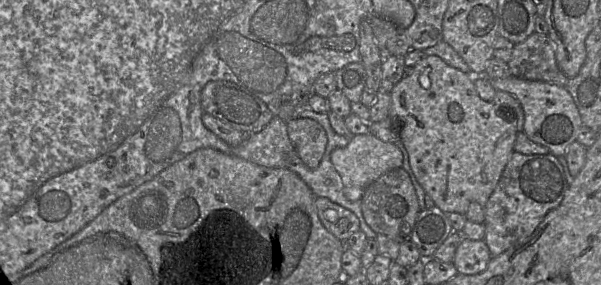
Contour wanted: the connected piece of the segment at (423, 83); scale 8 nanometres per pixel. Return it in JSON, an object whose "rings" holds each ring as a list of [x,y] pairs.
{"rings":[[[428,55],[423,57],[416,65],[414,65],[412,68],[408,68],[406,74],[403,76],[403,78],[393,87],[392,91],[390,92],[390,96],[391,96],[391,103],[390,103],[390,111],[389,111],[389,117],[393,122],[393,129],[394,131],[398,134],[398,136],[400,137],[407,153],[408,153],[408,158],[409,158],[409,164],[410,167],[413,171],[413,174],[415,175],[418,183],[422,186],[422,188],[424,189],[424,191],[426,192],[426,194],[430,197],[430,199],[432,200],[433,204],[438,207],[439,209],[441,209],[443,212],[445,213],[452,213],[452,212],[456,212],[456,213],[460,213],[460,214],[465,214],[468,210],[469,204],[471,202],[477,202],[480,205],[484,206],[486,204],[486,202],[488,201],[490,195],[492,194],[492,192],[494,191],[498,181],[501,178],[501,175],[504,171],[504,168],[506,167],[512,153],[514,152],[514,143],[516,140],[516,136],[517,133],[519,132],[516,128],[515,123],[511,123],[507,120],[505,120],[504,118],[502,118],[499,114],[498,114],[498,108],[499,105],[495,105],[492,101],[485,101],[483,99],[481,99],[476,91],[475,85],[474,85],[474,80],[475,80],[475,75],[480,75],[480,74],[474,74],[473,71],[470,73],[464,73],[463,71],[461,71],[460,69],[457,69],[453,66],[448,65],[442,58],[440,58],[439,56],[436,55]]]}

